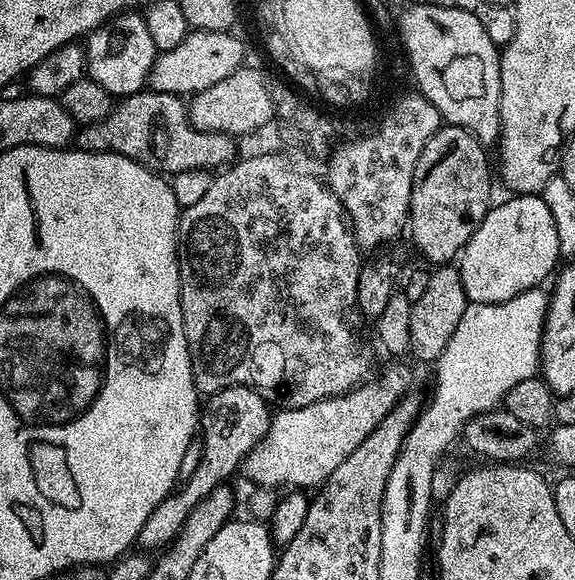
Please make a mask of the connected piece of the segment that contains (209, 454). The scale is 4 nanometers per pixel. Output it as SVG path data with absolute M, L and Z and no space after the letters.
M225 387L209 396L200 411L200 443L202 439L206 448L194 472L185 476L186 484L184 479L181 486L152 509L152 517L148 517L148 521L144 521L144 529L140 529L138 543L162 549L177 538L192 509L217 486L225 484L230 479L229 475L241 468L247 453L259 443L264 433L268 433L271 414L272 407L265 394L252 387Z

